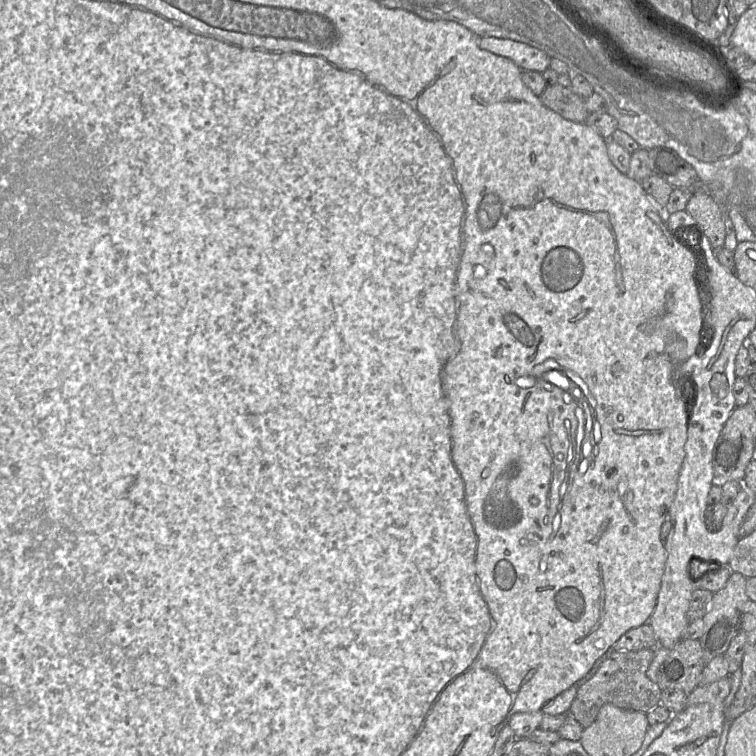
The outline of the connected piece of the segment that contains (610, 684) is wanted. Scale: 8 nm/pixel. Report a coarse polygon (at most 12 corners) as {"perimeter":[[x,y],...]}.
{"perimeter":[[655,649],[614,651],[578,687],[570,715],[585,729],[605,704],[645,714],[662,690]]}

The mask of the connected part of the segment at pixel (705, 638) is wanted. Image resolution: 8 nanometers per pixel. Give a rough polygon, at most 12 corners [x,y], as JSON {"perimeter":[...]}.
{"perimeter":[[746,580],[713,594],[699,639],[704,666],[742,631]]}

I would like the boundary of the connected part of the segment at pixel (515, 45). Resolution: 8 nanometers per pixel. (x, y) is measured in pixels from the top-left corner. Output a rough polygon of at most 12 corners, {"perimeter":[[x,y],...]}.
{"perimeter":[[478,37],[481,49],[543,73],[550,57],[511,39]]}

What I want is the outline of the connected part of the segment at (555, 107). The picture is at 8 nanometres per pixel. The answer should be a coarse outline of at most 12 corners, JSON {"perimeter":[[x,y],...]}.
{"perimeter":[[558,83],[546,86],[544,106],[572,122],[590,114],[583,98]]}

